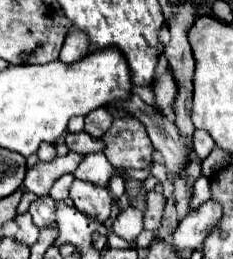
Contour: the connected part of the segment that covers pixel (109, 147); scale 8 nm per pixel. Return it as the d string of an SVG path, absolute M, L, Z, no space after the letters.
M115 117L109 131L101 137L105 143L103 153L117 169L147 169L151 165L153 145L143 125L131 117Z

